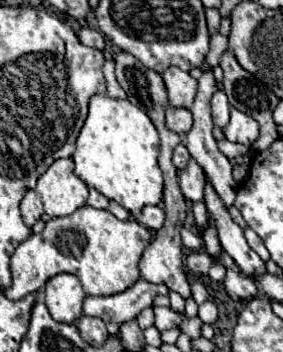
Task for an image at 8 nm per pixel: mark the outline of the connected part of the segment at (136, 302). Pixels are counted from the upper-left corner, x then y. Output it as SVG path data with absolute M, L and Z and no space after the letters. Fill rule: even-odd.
M139 280L121 294L103 296L103 298L87 296L83 304L83 314L97 316L103 322L123 324L127 320L133 320L143 308L151 306L157 294L167 296L169 288L165 284L149 284L145 280Z

